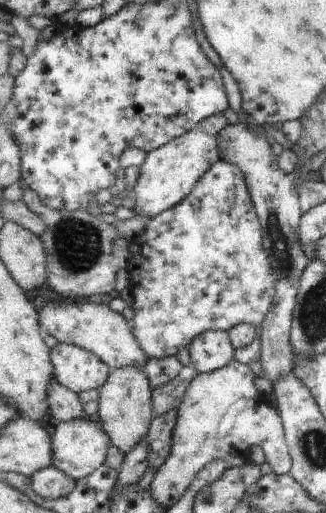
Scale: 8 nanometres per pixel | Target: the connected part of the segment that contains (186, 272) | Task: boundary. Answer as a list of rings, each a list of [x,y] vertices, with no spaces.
[[[219,160],[208,173],[192,189],[183,203],[176,204],[175,207],[161,213],[145,226],[143,233],[136,235],[131,240],[131,251],[133,257],[130,261],[129,271],[129,288],[134,297],[133,310],[133,333],[136,335],[144,351],[148,353],[149,358],[163,359],[165,357],[177,355],[183,347],[190,345],[191,336],[195,332],[205,333],[206,331],[231,331],[233,327],[241,323],[249,323],[255,327],[262,327],[265,319],[272,313],[273,306],[276,305],[277,299],[277,277],[273,271],[272,260],[269,259],[269,253],[263,247],[262,235],[263,227],[259,219],[250,189],[248,188],[245,176],[240,167],[229,163],[227,160]]]

